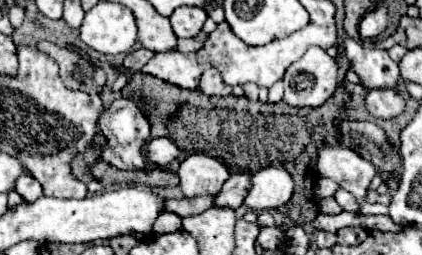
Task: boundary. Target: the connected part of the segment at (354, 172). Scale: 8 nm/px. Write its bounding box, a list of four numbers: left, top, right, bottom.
[318,147,388,215]

